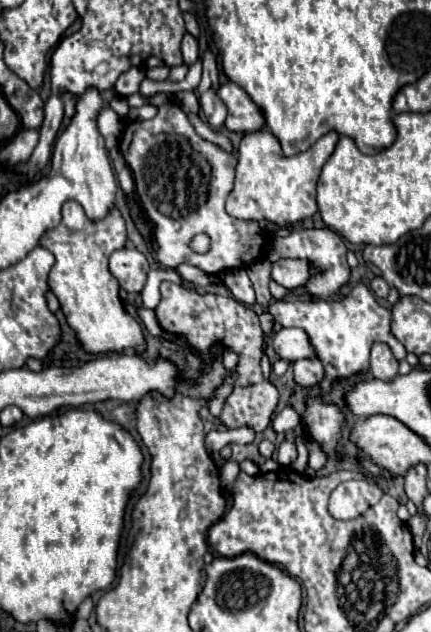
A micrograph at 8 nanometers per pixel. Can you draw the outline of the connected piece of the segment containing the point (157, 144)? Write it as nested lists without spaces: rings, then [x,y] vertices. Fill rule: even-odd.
[[[176,103],[160,105],[154,119],[142,121],[142,129],[126,129],[120,151],[132,169],[136,195],[154,223],[158,241],[156,259],[160,265],[176,267],[188,263],[208,275],[216,275],[228,269],[248,267],[266,257],[264,247],[268,239],[258,223],[236,221],[224,211],[224,201],[232,191],[236,155],[202,139]],[[198,233],[210,237],[208,253],[196,253],[190,247],[192,237]]]

